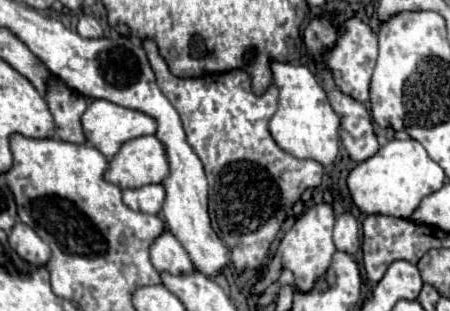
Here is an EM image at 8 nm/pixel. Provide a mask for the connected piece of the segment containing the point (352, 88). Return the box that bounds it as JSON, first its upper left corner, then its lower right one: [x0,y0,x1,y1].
[325,18,377,102]

